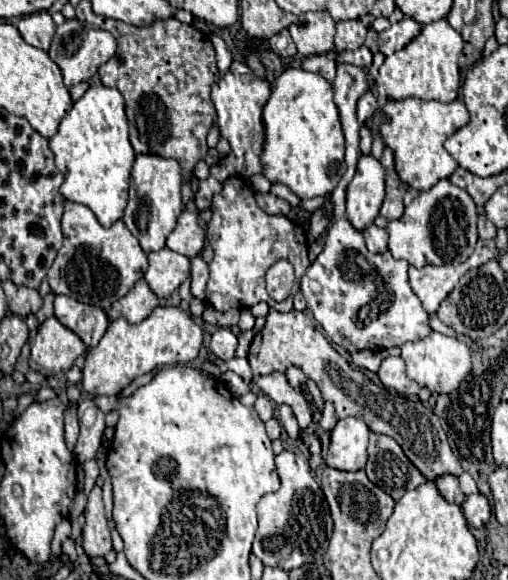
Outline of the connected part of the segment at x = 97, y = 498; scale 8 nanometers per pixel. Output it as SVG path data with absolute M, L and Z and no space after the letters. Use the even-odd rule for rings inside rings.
M93 486L89 494L89 502L85 508L85 526L83 526L83 550L89 558L105 556L111 552L111 532L109 522L103 508L101 488Z

